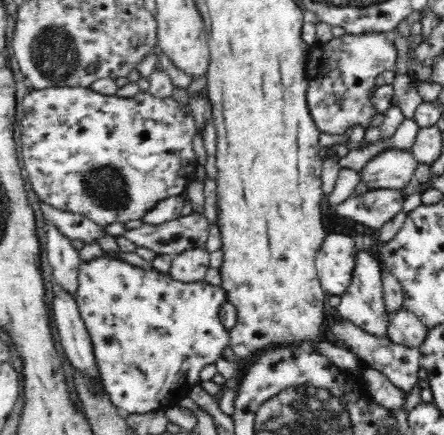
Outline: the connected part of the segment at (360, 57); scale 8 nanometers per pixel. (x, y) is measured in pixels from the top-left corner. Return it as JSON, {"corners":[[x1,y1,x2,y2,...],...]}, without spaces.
{"corners":[[370,32,345,34,332,38,329,42,309,48,307,63,307,106,316,122,317,128,324,133,344,133,352,125,368,128,368,123,376,110,372,108,370,93,375,89,377,77,391,71,397,75,398,52,389,33]]}

